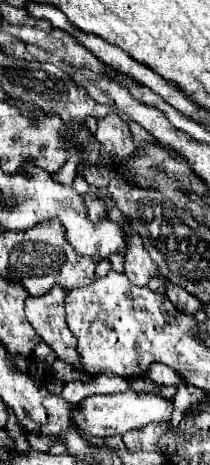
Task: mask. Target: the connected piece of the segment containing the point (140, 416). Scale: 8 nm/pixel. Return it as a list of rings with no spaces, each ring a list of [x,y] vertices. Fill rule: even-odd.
[[[125,390],[119,394],[97,394],[85,398],[73,412],[75,424],[89,436],[113,436],[113,434],[125,434],[129,430],[143,428],[149,422],[169,422],[173,416],[175,404],[169,398],[163,398],[159,394],[137,394],[133,390]]]

